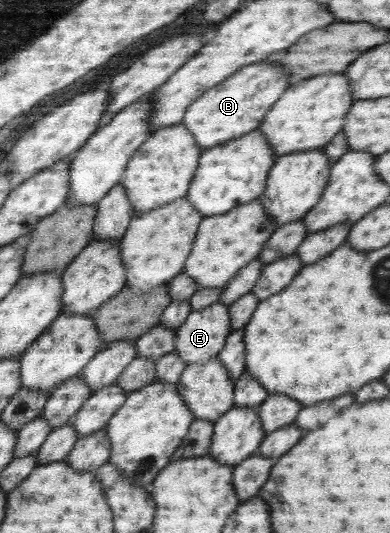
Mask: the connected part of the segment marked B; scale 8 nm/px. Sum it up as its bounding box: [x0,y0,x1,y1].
[181,58,288,149]

